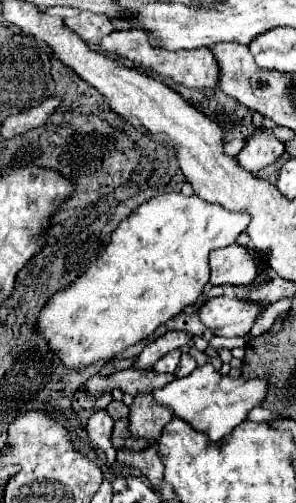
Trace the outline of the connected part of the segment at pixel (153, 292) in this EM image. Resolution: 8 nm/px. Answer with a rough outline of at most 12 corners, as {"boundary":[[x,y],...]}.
{"boundary":[[164,193],[38,315],[68,371],[196,303],[244,211]]}

